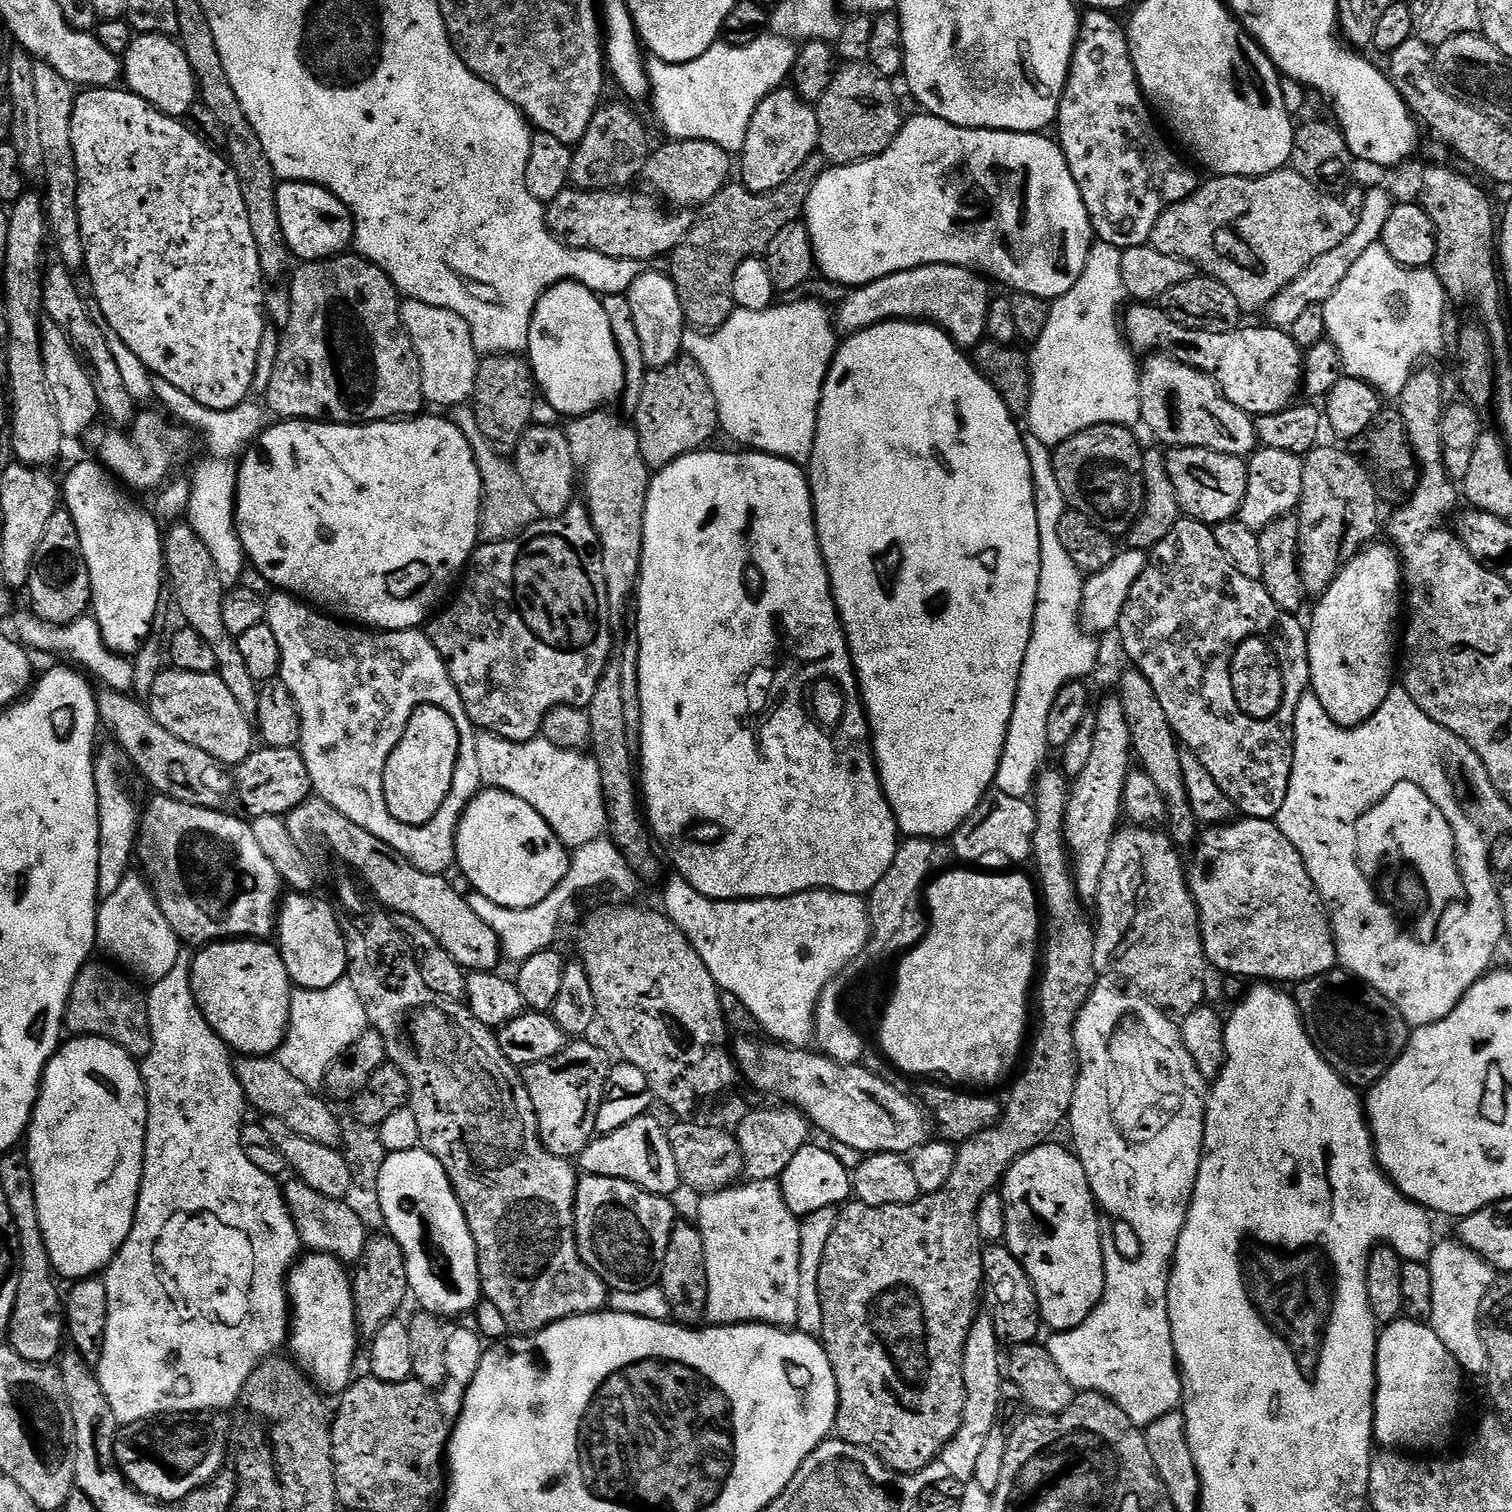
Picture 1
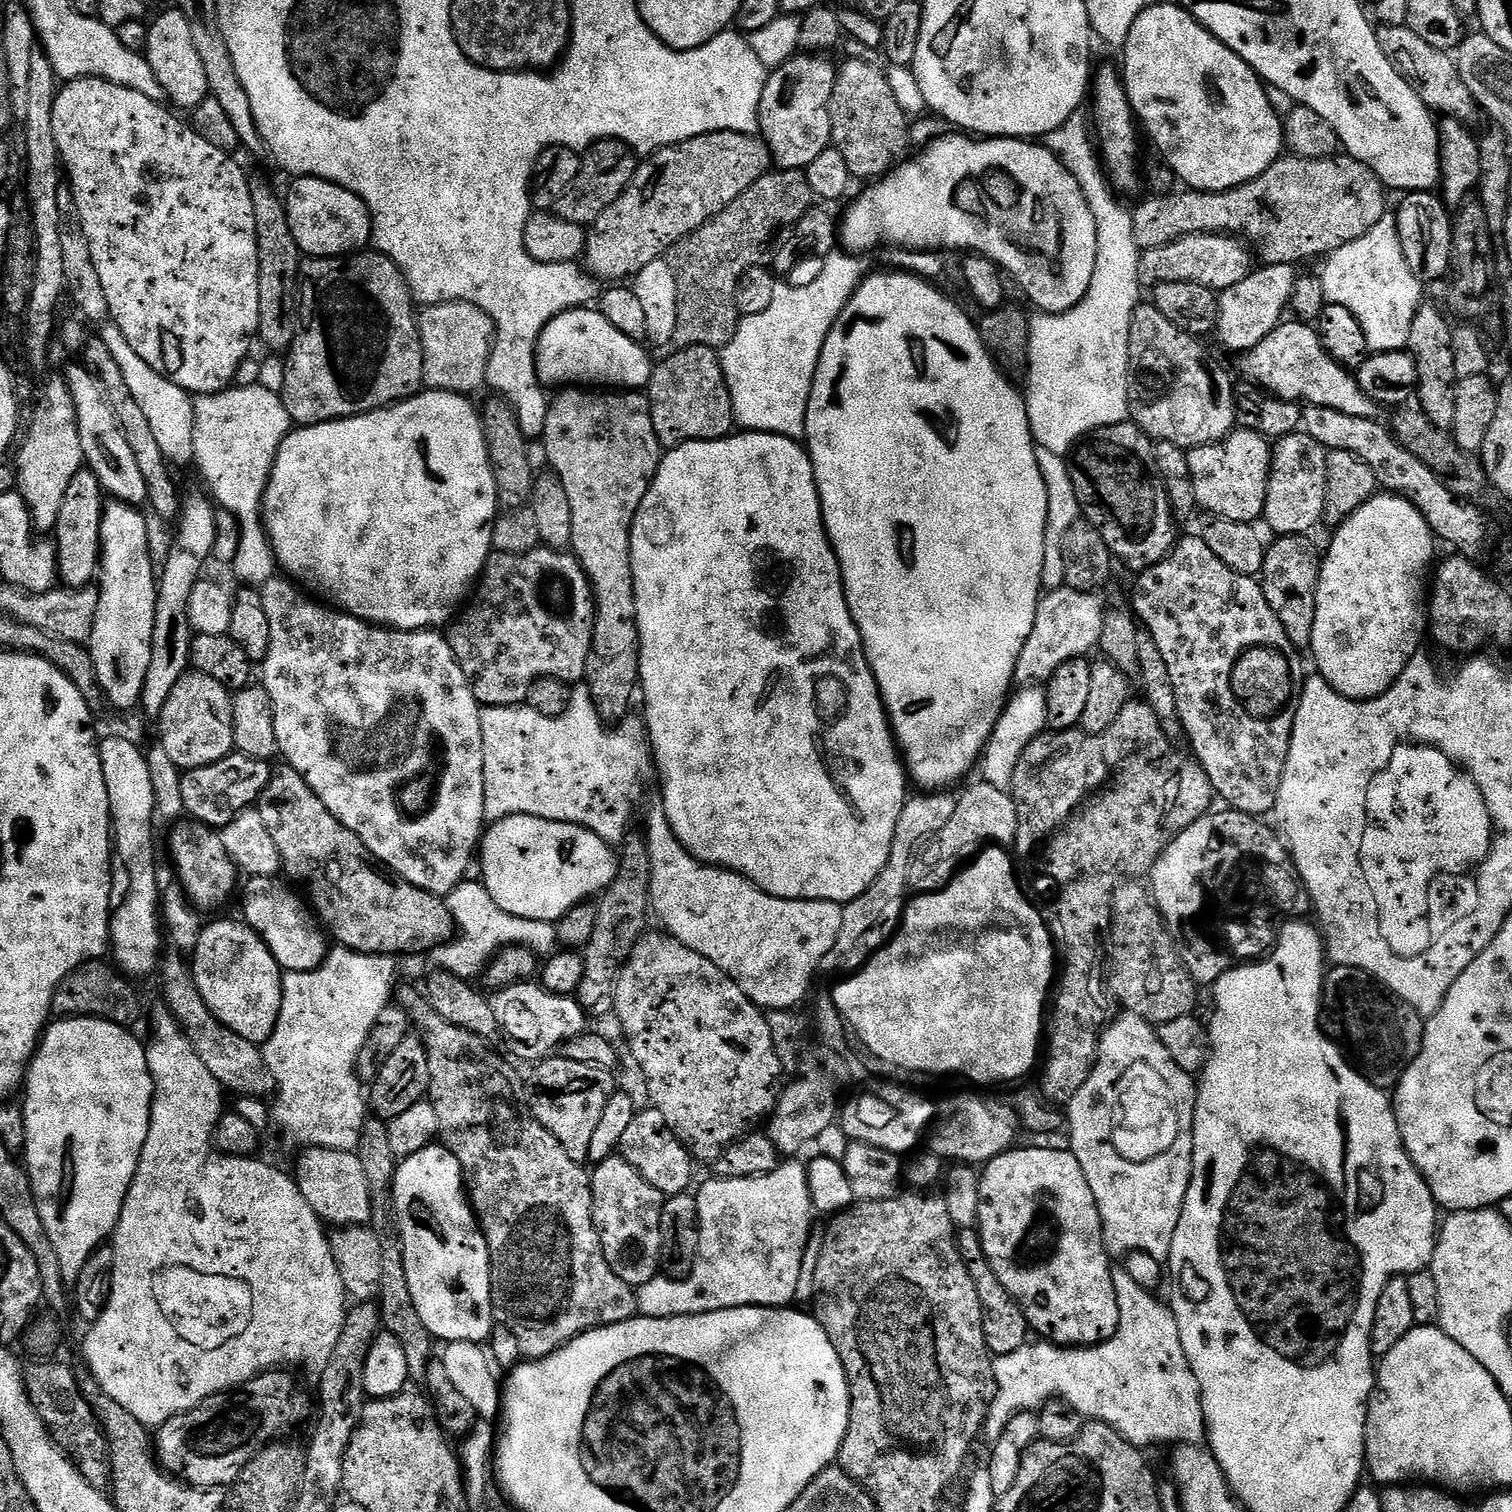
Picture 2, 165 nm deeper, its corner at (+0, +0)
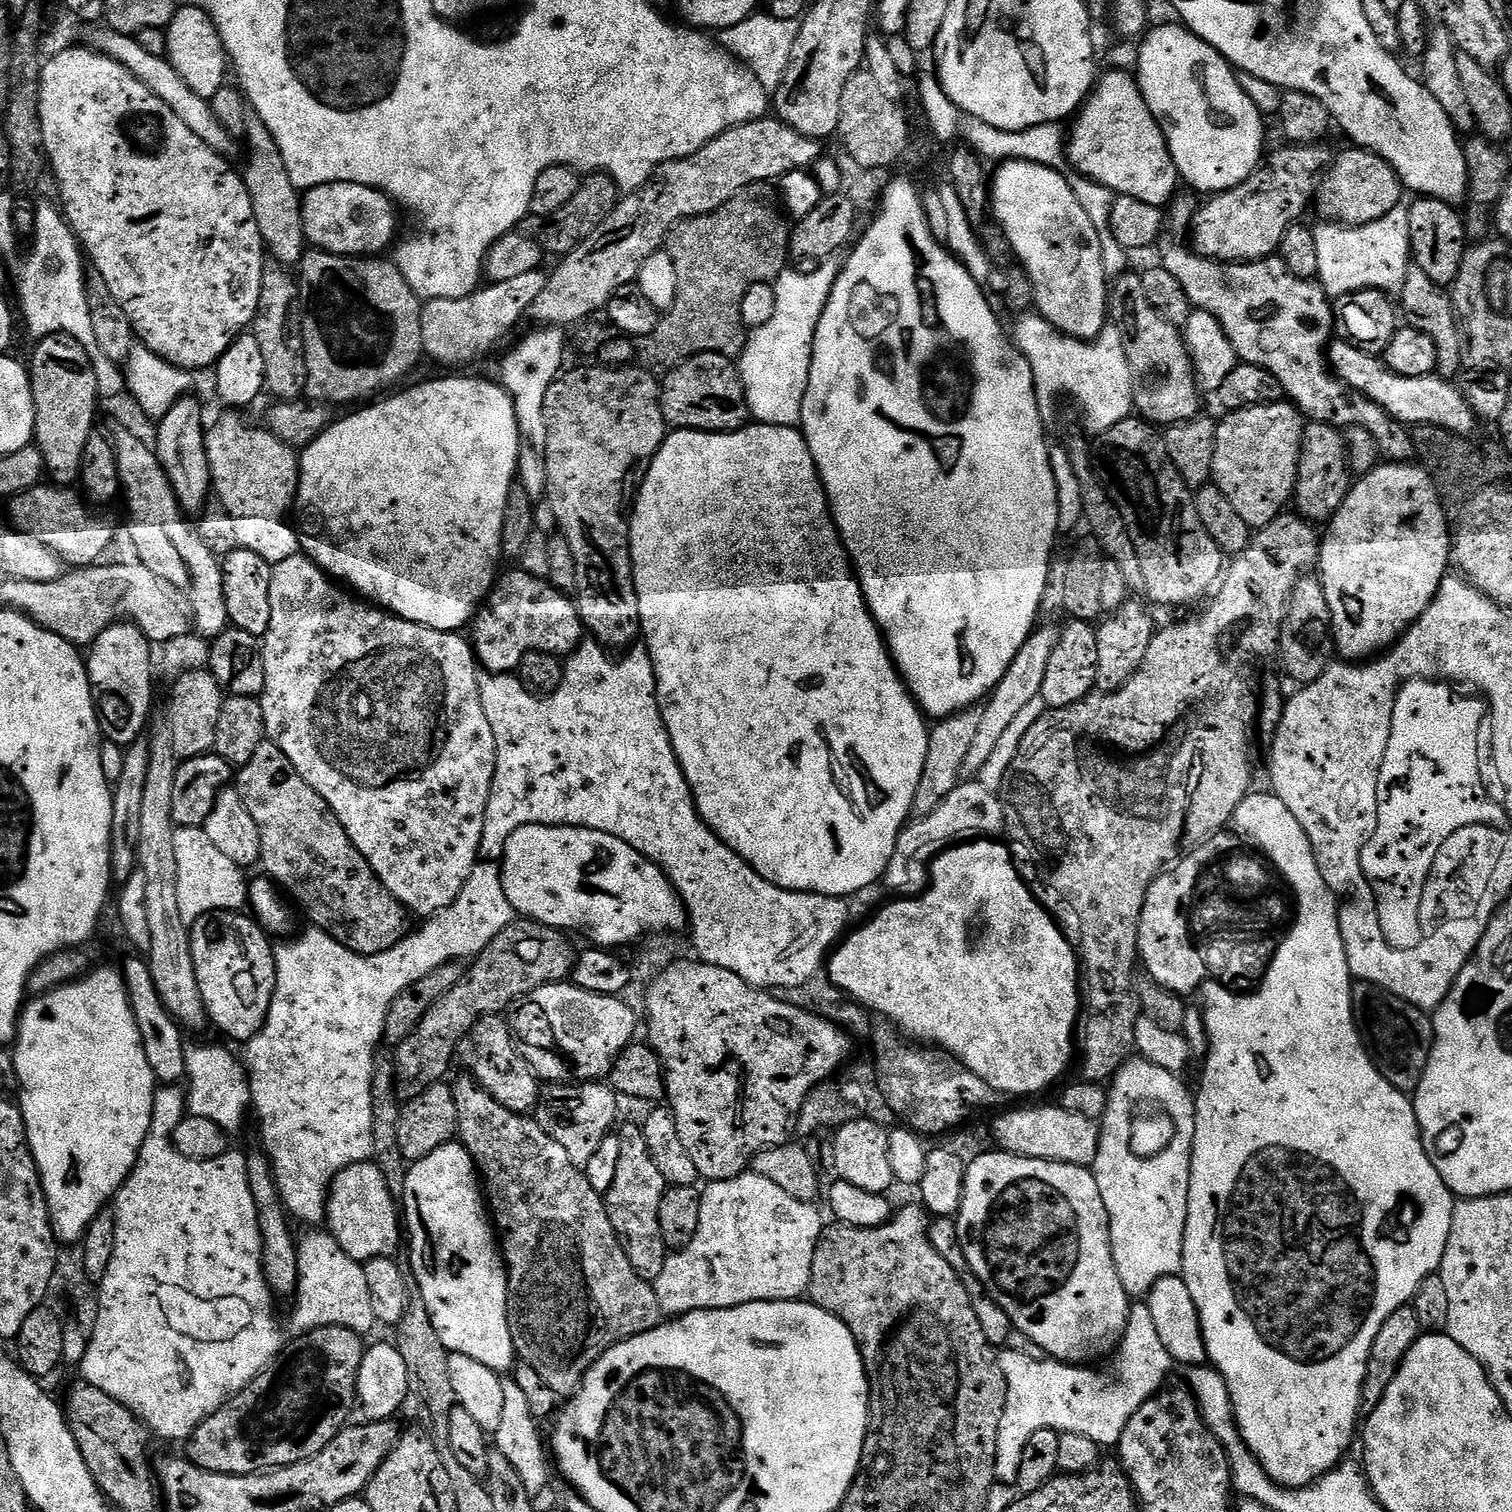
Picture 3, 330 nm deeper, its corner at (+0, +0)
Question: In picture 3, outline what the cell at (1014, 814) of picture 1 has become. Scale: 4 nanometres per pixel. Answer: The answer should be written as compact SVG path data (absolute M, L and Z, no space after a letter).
M961 782L955 790L946 794L946 798L933 812L913 819L900 833L894 854L884 873L883 883L888 883L896 894L904 894L907 888L916 884L916 863L919 860L931 861L935 850L947 850L957 844L979 840L981 838L996 838L1003 833L1004 815L1002 802L997 793L986 790L978 782Z

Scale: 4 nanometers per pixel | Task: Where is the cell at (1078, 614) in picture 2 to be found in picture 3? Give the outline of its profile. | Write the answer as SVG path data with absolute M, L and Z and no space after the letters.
M1037 627L1029 636L1022 650L1014 658L1010 670L998 682L998 686L992 689L983 705L982 723L978 725L978 730L974 734L974 742L970 745L970 750L966 753L966 762L962 762L960 775L964 778L979 777L982 766L990 759L990 753L997 748L999 740L1002 739L1002 733L1018 718L1018 713L1025 708L1029 702L1034 702L1034 698L1040 694L1042 678L1046 674L1046 662L1050 662L1050 654L1056 645L1057 629Z

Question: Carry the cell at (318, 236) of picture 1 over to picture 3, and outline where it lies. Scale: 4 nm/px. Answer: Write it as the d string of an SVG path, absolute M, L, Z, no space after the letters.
M334 182L323 184L317 188L307 189L300 201L302 206L302 226L304 227L305 241L313 249L322 252L333 252L335 256L363 256L372 258L383 248L391 249L396 236L397 205L384 192L374 190L370 186L362 186L354 182Z

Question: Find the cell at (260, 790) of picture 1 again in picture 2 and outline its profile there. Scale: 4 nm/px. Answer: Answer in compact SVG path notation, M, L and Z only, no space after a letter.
M241 752L214 762L210 766L189 768L181 775L182 806L193 821L223 830L244 809L251 809L259 801L273 778L274 768L267 760L250 758Z

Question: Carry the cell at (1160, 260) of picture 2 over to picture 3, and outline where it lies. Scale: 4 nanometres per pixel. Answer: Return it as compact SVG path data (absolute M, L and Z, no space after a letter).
M1327 143L1302 144L1299 146L1283 146L1276 153L1269 155L1261 163L1246 182L1237 188L1213 195L1209 204L1201 203L1192 218L1190 229L1190 248L1197 256L1204 256L1207 260L1221 262L1235 262L1237 264L1251 264L1253 260L1267 260L1275 257L1280 251L1280 243L1286 238L1286 230L1301 219L1307 210L1318 187L1318 181L1323 177L1326 169L1334 159L1334 152L1327 148Z

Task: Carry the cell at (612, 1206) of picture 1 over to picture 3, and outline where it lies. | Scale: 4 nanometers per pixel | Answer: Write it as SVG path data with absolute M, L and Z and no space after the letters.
M639 1123L622 1124L618 1128L618 1135L621 1140L619 1143L618 1166L613 1185L610 1186L607 1195L604 1196L604 1205L610 1218L610 1226L614 1226L614 1234L626 1254L630 1266L643 1280L656 1282L659 1281L662 1266L666 1266L670 1255L669 1249L664 1246L662 1226L658 1226L658 1206L662 1206L662 1198L670 1185L666 1178L662 1178L662 1170L658 1170L658 1166L654 1166L654 1162L650 1158L650 1146L646 1146L646 1134L643 1127Z

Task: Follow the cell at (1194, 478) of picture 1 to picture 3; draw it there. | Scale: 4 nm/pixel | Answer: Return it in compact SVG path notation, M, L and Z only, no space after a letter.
M1281 402L1279 404L1259 404L1258 406L1254 406L1253 408L1243 408L1242 410L1238 410L1237 412L1228 412L1225 415L1225 420L1222 419L1217 423L1216 426L1216 441L1214 442L1214 462L1212 463L1212 480L1214 481L1217 488L1222 490L1222 494L1226 494L1226 498L1230 498L1230 506L1234 506L1234 510L1238 510L1238 515L1241 516L1242 522L1246 522L1249 528L1253 530L1259 530L1265 528L1265 526L1274 519L1274 517L1281 515L1285 511L1284 506L1293 499L1295 490L1296 490L1296 475L1298 474L1298 462L1300 461L1300 443L1302 442L1302 438L1304 437L1304 425L1305 421L1302 419L1300 415L1299 408L1296 407L1295 404L1291 402Z

